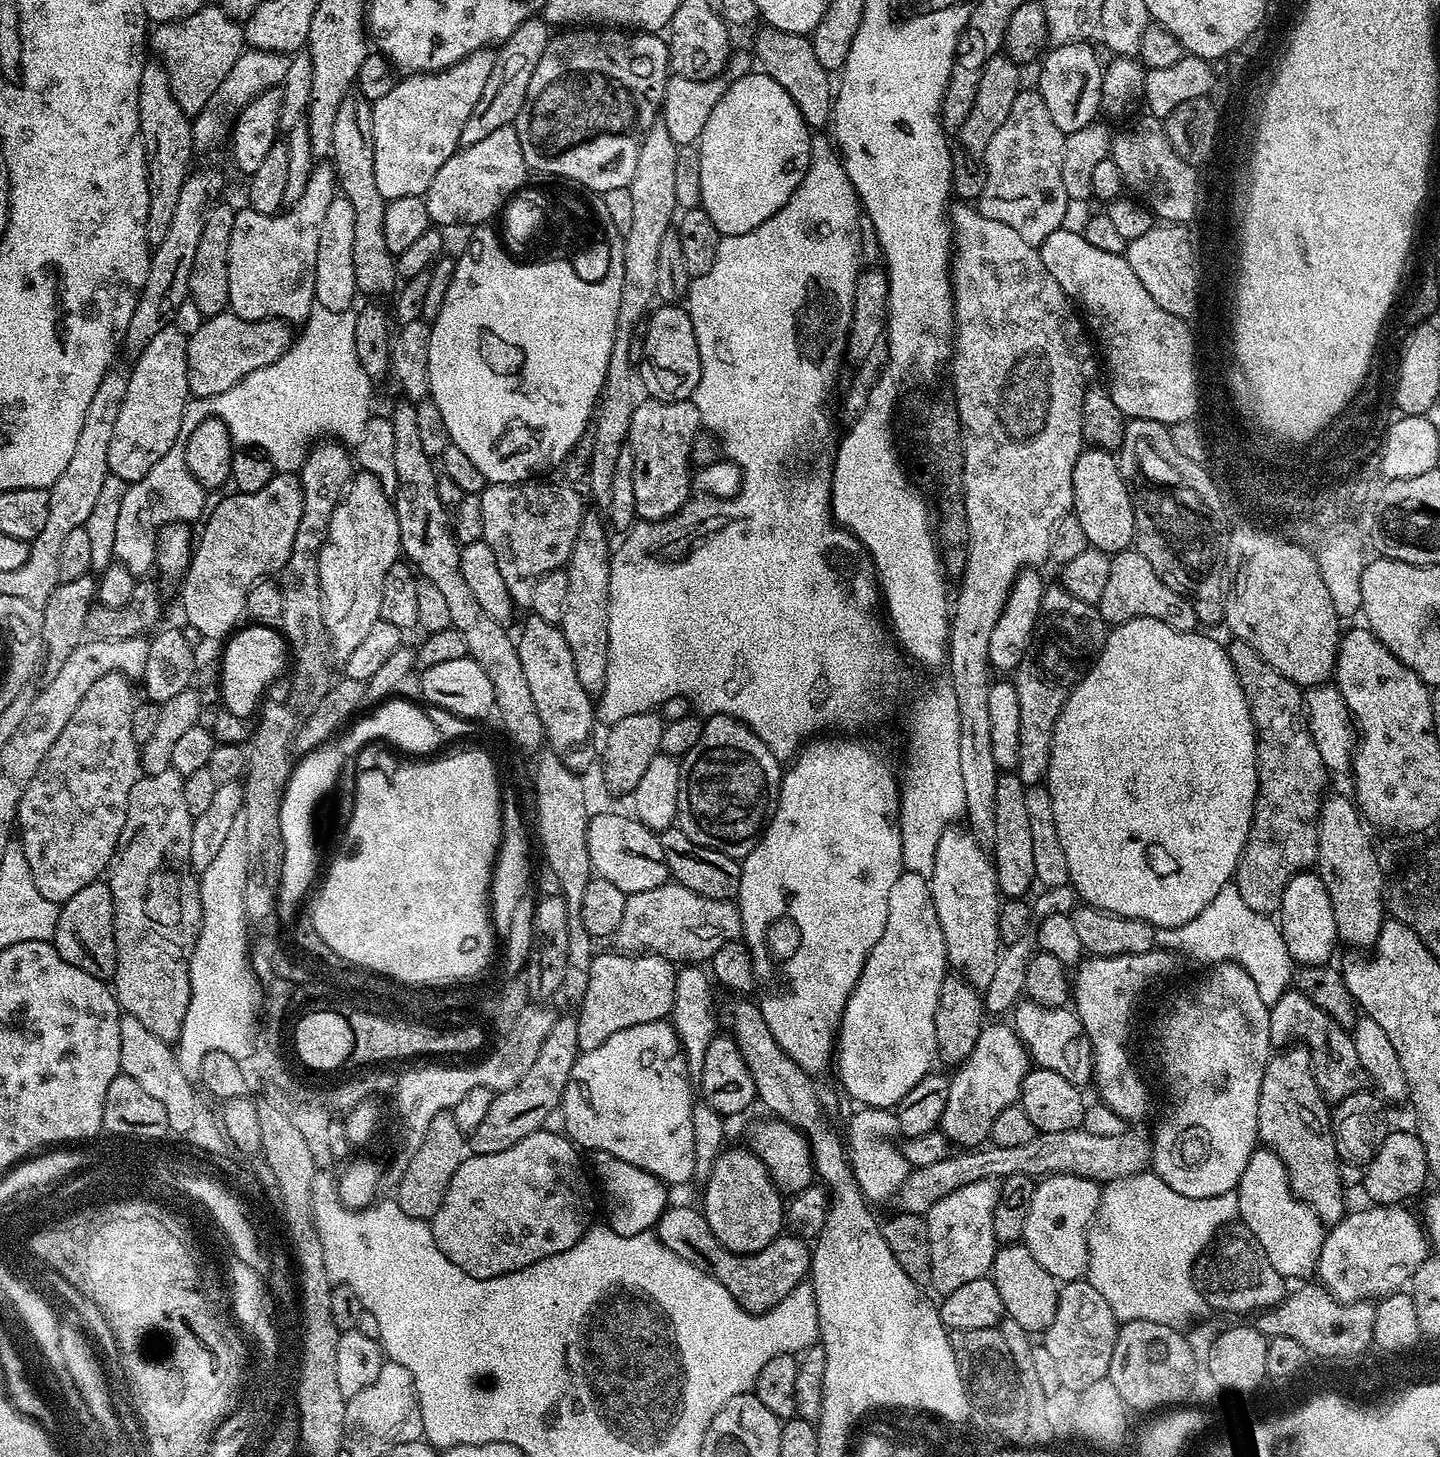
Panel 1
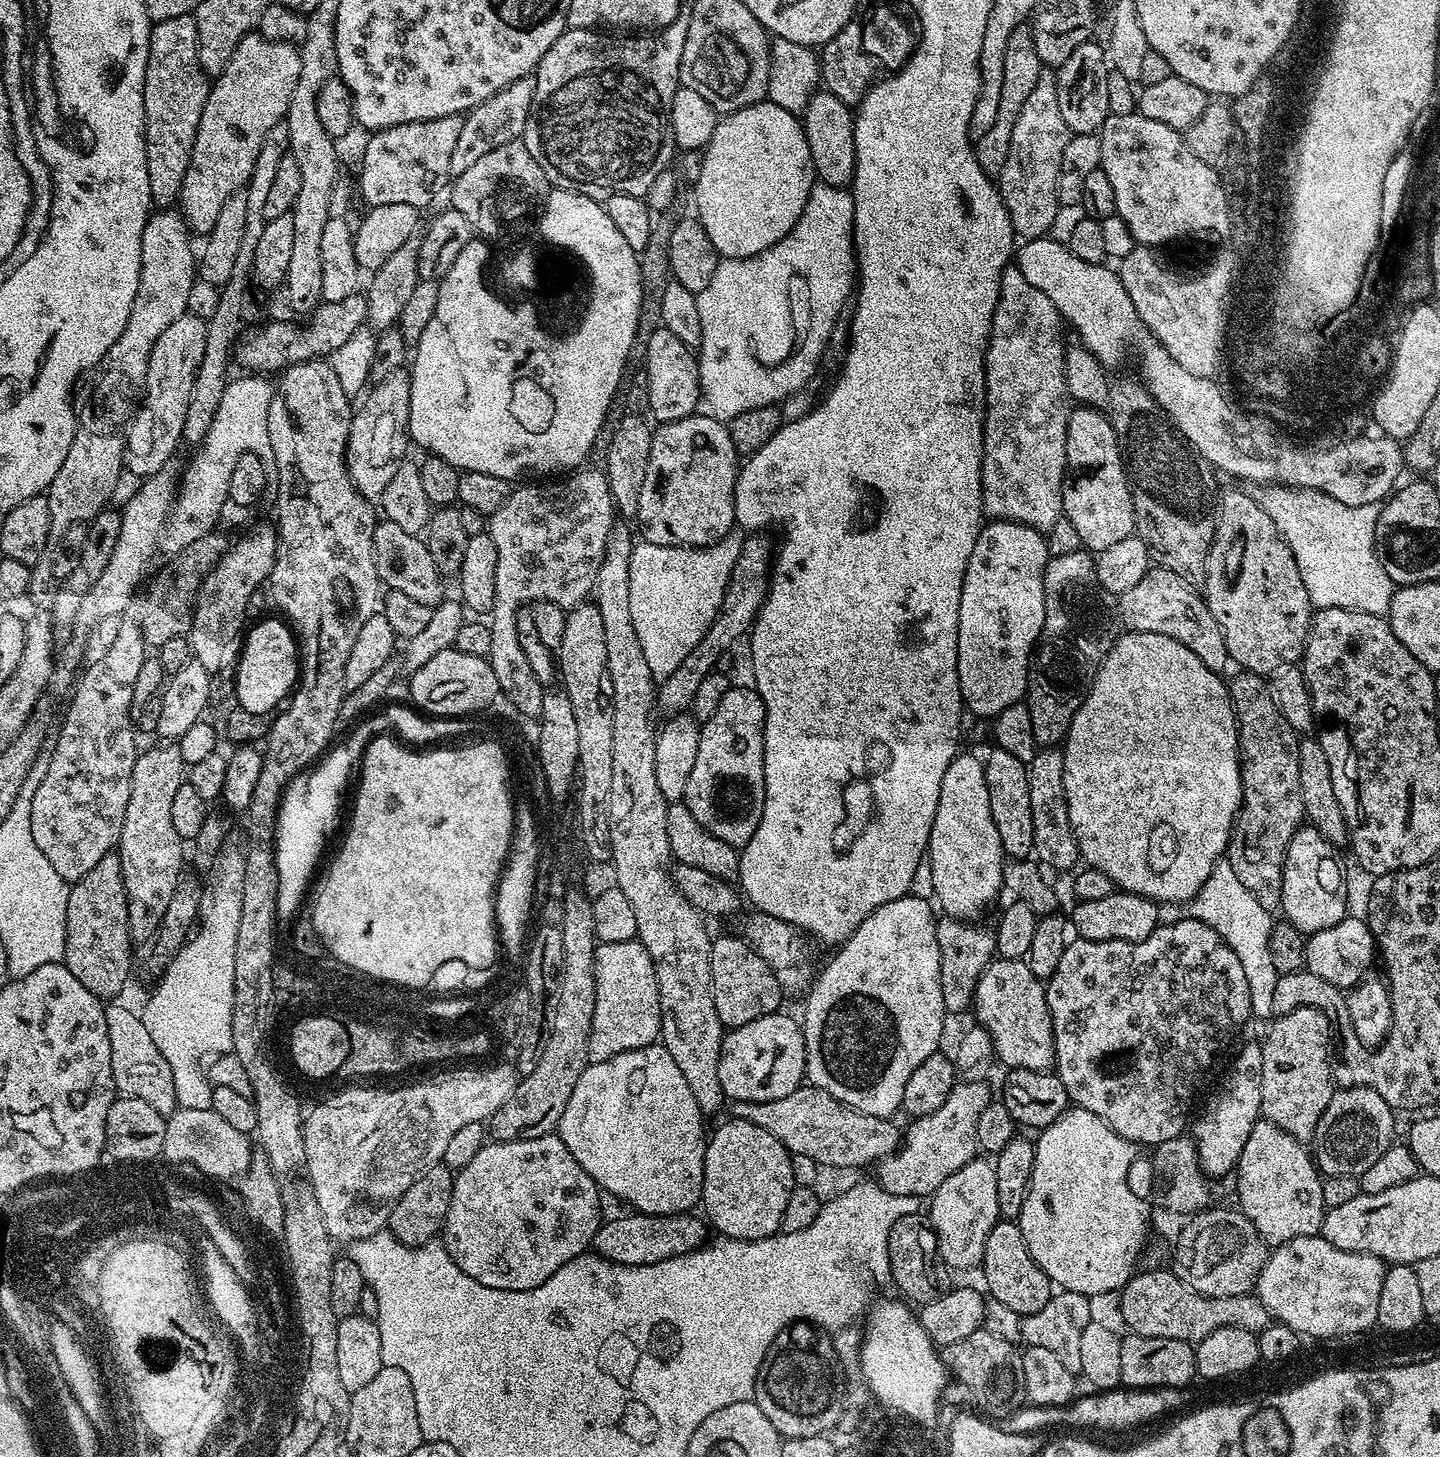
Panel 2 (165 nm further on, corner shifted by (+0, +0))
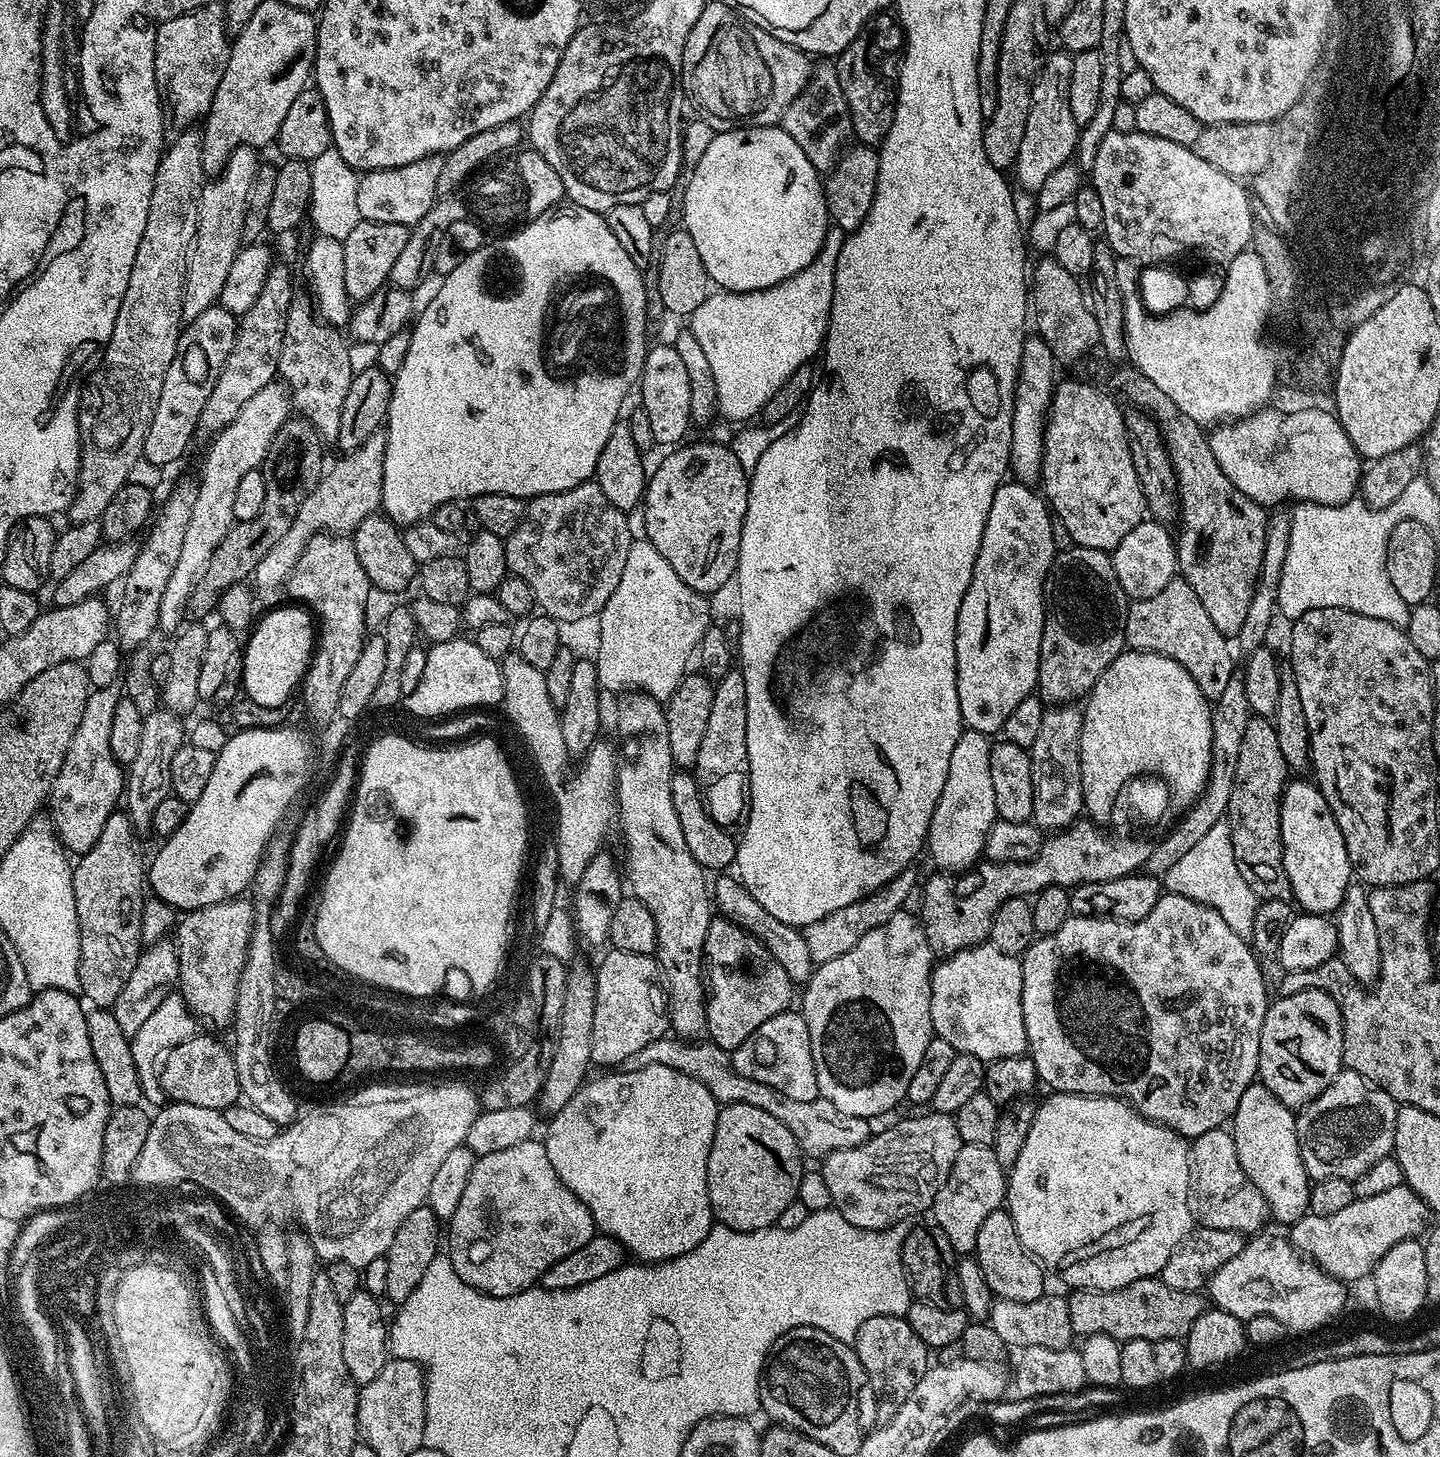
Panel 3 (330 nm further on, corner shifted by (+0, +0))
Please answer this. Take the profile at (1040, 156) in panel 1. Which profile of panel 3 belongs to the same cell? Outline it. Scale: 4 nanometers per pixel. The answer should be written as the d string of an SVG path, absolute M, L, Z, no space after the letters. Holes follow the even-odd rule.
M1067 50L1049 51L1044 58L1040 72L1032 81L1032 105L1026 118L1026 134L1022 134L1022 150L1014 165L1015 183L1023 191L1035 194L1046 182L1049 174L1054 174L1058 166L1069 163L1076 151L1078 125L1070 110L1070 70L1073 53Z

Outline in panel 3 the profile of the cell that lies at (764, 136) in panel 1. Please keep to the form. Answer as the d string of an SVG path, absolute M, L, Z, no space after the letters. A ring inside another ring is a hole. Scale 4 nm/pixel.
M779 126L766 128L732 128L729 132L717 132L714 142L710 142L706 154L698 161L698 166L691 169L688 185L684 188L684 224L683 231L694 238L694 246L698 249L698 255L702 257L702 266L706 266L706 274L709 281L717 289L726 292L753 292L754 290L766 290L810 266L814 258L822 250L824 239L830 227L828 218L828 207L824 197L824 185L821 173L817 172L815 166L802 154L802 149L786 130Z

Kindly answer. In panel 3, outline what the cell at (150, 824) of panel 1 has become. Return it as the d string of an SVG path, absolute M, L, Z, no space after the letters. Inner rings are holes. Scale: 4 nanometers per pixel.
M157 710L144 717L138 754L126 768L126 811L137 830L151 829L154 809L161 804L162 798L172 795L170 762L174 762L174 754L178 754L186 742L184 723L175 712L167 710Z

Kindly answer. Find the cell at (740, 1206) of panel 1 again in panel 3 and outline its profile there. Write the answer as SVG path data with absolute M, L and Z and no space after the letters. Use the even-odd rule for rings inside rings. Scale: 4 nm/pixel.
M726 1104L721 1107L718 1122L714 1126L714 1142L710 1146L710 1158L706 1162L708 1175L708 1193L713 1217L739 1232L753 1232L763 1228L771 1228L776 1223L778 1214L786 1210L786 1206L797 1203L800 1183L804 1180L804 1168L800 1165L802 1153L794 1134L766 1114L766 1110L758 1110L755 1106Z

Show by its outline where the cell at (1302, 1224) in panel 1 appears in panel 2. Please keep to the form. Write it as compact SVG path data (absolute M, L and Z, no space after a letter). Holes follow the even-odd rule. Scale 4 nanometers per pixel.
M1259 1119L1242 1146L1242 1154L1234 1169L1236 1192L1240 1195L1239 1211L1258 1230L1269 1246L1279 1246L1294 1238L1319 1236L1326 1211L1323 1184L1313 1157L1295 1136L1286 1134L1274 1122Z

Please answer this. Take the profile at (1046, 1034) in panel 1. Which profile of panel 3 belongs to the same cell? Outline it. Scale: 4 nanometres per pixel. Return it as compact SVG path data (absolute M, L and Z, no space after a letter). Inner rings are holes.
M991 942L976 944L953 956L941 959L932 970L930 994L932 1030L957 1053L973 1055L985 1062L1023 1056L1028 1051L1026 1022L1022 1018L1022 966L1017 957L1002 954Z

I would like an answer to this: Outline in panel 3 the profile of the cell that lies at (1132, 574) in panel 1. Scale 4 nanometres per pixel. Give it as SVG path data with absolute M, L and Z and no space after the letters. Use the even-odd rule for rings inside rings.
M1174 578L1154 594L1154 598L1142 598L1129 603L1126 614L1126 630L1124 642L1129 649L1138 652L1157 652L1166 658L1174 658L1194 682L1198 682L1198 690L1214 702L1229 685L1234 669L1232 654L1234 648L1229 637L1223 636L1210 622L1210 614L1206 614L1206 606L1198 599L1198 594L1182 578Z

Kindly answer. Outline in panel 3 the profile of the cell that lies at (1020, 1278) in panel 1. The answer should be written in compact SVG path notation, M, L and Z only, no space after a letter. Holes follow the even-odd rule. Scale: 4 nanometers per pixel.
M1006 1210L990 1214L986 1222L982 1222L982 1230L978 1230L978 1242L974 1258L978 1266L982 1266L982 1274L986 1278L986 1286L990 1286L993 1297L1010 1302L1034 1302L1045 1295L1045 1269L1039 1260L1022 1246L1018 1238L1018 1230L1014 1230L1014 1218Z

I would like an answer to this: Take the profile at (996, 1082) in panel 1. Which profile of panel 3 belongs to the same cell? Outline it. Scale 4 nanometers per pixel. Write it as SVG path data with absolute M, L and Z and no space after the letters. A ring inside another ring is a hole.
M925 1111L925 1116L908 1116L897 1122L893 1128L885 1132L869 1135L861 1148L850 1150L834 1150L823 1157L820 1176L824 1179L824 1188L828 1191L831 1207L859 1228L879 1232L887 1230L896 1223L898 1218L911 1217L911 1212L919 1208L931 1209L932 1199L938 1194L942 1182L950 1174L950 1166L954 1166L954 1158L958 1158L958 1150L962 1143L958 1134L955 1115Z

